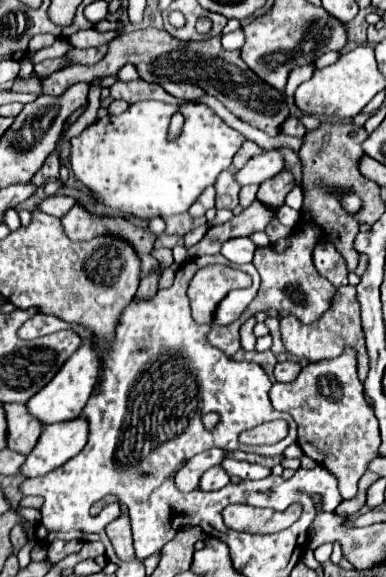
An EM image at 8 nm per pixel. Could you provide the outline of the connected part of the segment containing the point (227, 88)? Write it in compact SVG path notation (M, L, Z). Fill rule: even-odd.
M154 27L138 29L122 33L118 39L110 43L110 49L106 57L90 65L94 67L90 73L90 67L86 65L70 65L66 69L60 69L60 73L54 73L42 81L42 93L44 95L62 95L70 85L74 83L92 83L94 79L102 79L108 75L116 75L126 63L132 63L140 75L140 79L148 83L164 83L164 81L182 81L202 87L208 95L216 97L226 109L230 109L236 117L242 121L262 129L270 137L280 135L282 123L290 117L286 97L266 81L260 81L260 77L244 65L238 51L226 51L220 45L220 35L208 37L204 41L180 41L166 31L158 31Z

